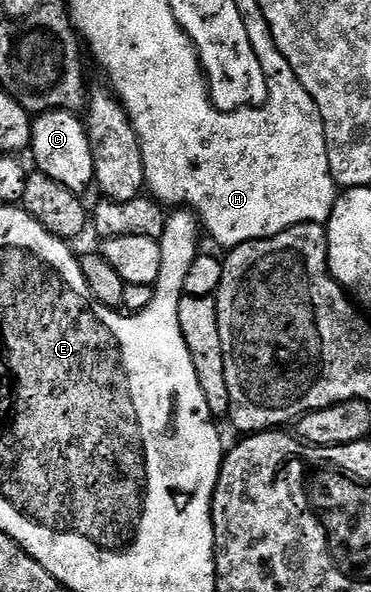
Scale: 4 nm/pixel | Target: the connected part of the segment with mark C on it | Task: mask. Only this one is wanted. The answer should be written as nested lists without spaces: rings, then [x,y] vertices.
[[[67,110],[43,111],[33,119],[33,141],[31,152],[36,170],[67,185],[67,189],[85,193],[94,186],[93,154],[89,144],[89,132],[80,114]]]

